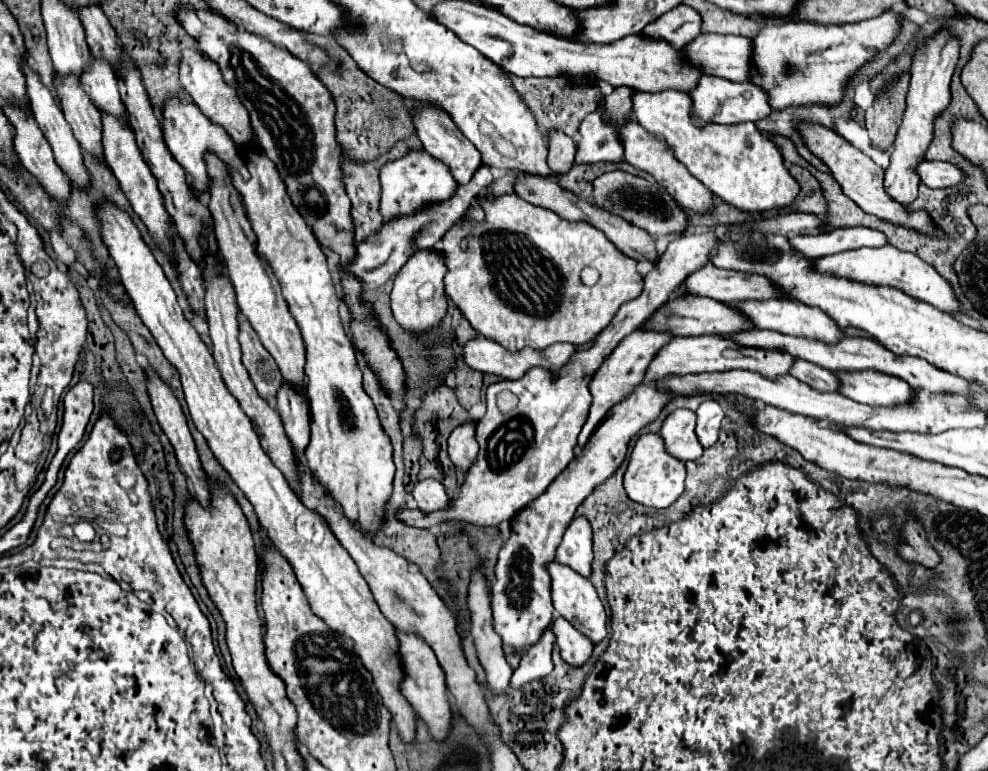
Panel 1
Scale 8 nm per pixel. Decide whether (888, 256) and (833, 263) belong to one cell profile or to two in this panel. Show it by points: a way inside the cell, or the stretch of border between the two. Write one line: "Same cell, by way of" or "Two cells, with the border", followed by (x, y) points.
Same cell, by way of (853, 261)

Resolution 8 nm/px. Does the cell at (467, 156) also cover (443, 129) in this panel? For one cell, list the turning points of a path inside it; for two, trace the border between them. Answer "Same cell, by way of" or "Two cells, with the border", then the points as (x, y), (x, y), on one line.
Same cell, by way of (452, 141)

